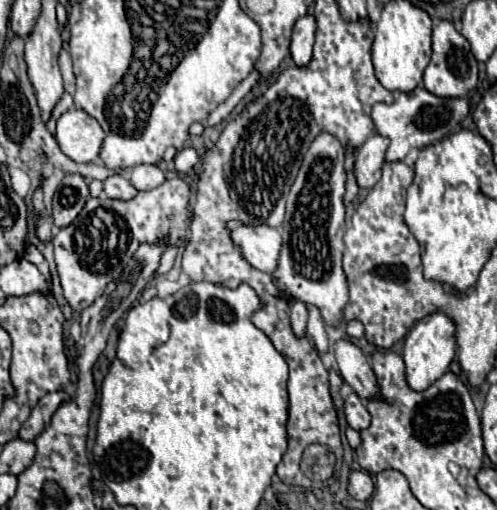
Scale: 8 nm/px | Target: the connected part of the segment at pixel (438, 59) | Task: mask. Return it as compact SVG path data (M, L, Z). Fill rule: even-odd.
M441 20L433 28L433 56L423 74L425 88L441 98L463 98L475 90L479 82L477 60L471 54L471 46L463 34L459 34L451 22Z

